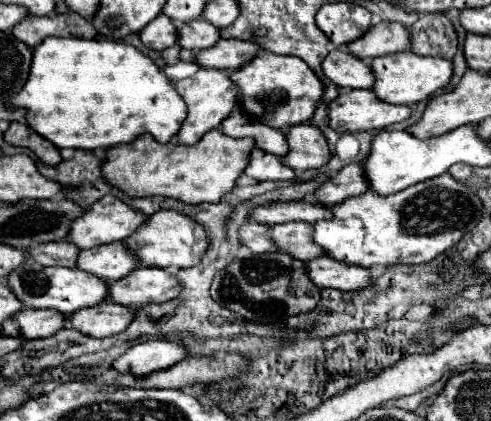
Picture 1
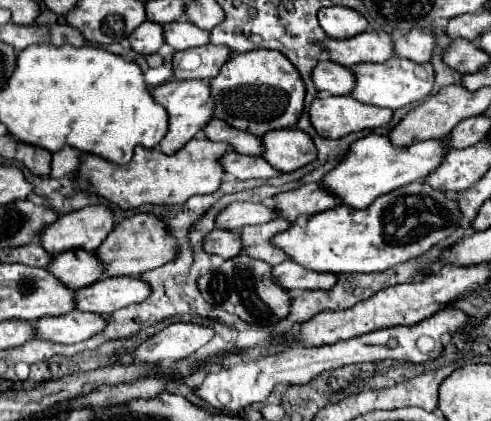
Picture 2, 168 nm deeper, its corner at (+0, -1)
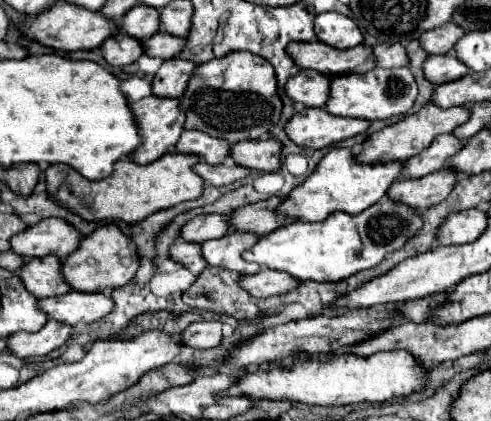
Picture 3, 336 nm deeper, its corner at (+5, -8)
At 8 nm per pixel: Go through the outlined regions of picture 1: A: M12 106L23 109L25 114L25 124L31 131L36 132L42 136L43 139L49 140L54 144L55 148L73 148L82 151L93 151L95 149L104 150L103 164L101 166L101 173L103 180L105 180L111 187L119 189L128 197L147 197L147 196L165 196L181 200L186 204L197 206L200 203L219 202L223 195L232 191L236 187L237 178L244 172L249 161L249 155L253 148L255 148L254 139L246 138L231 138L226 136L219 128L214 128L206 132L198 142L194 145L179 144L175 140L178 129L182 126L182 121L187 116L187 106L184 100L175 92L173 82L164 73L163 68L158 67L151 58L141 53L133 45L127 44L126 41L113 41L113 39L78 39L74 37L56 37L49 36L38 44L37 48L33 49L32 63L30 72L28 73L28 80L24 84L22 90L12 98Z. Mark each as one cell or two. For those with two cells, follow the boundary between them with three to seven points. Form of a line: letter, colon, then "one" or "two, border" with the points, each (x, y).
A: two, border (174, 140), (159, 143), (148, 133), (142, 133), (129, 143), (117, 144), (104, 150)

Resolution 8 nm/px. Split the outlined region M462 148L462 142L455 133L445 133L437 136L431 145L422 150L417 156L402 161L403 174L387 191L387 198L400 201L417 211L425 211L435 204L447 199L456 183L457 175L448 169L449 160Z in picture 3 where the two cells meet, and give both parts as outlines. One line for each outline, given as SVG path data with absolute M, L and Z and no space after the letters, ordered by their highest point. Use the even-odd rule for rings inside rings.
M445 133L437 136L431 145L417 156L402 161L403 174L400 179L421 178L432 172L448 167L449 160L462 148L462 142L455 133Z
M442 167L421 178L399 179L389 187L387 198L400 201L417 211L425 211L447 199L456 183L457 175L448 167Z

